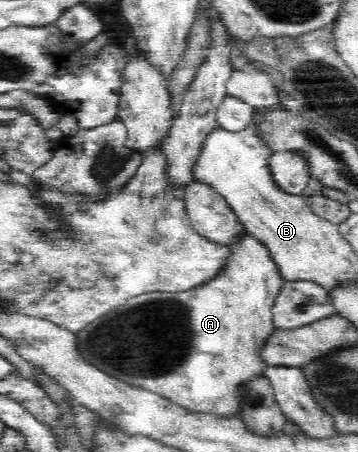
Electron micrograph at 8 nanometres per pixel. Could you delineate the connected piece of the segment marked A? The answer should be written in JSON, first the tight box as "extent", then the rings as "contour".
{"extent":[78,235,281,421],"contour":[[[250,235],[245,237],[245,241],[241,245],[231,245],[235,249],[229,269],[223,273],[222,277],[211,281],[210,284],[203,285],[202,288],[195,289],[193,292],[187,293],[147,293],[130,299],[127,304],[117,309],[113,313],[109,313],[107,317],[95,321],[94,324],[83,329],[78,333],[79,348],[83,356],[92,364],[95,364],[105,373],[111,374],[114,378],[132,386],[143,386],[153,393],[158,393],[161,397],[168,399],[171,403],[178,405],[180,408],[186,409],[188,412],[194,413],[196,416],[211,416],[219,421],[239,420],[244,421],[243,405],[246,403],[246,394],[250,391],[251,383],[259,379],[266,379],[265,373],[269,366],[264,358],[264,352],[270,343],[270,339],[275,335],[273,306],[277,296],[280,293],[281,282],[278,269],[269,259],[264,247],[256,243]]]}

